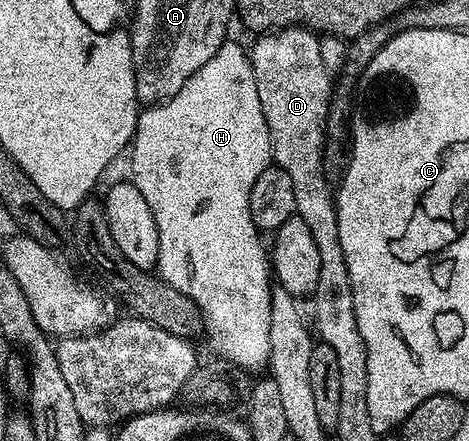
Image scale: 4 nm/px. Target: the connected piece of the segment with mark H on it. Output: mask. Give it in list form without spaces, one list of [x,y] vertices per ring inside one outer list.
[[[233,39],[225,40],[220,49],[212,56],[210,63],[206,63],[168,101],[162,101],[159,105],[145,108],[136,118],[136,135],[132,138],[130,154],[132,153],[132,184],[142,191],[142,199],[146,199],[150,211],[154,211],[154,223],[158,223],[158,266],[159,276],[165,285],[182,291],[200,308],[206,329],[216,333],[212,337],[212,349],[220,357],[241,365],[244,369],[264,369],[270,355],[270,307],[272,306],[273,278],[270,276],[270,265],[266,260],[266,245],[260,242],[261,230],[256,228],[254,219],[250,215],[250,191],[269,165],[273,164],[272,144],[270,143],[270,131],[266,127],[266,119],[262,115],[262,103],[258,103],[258,87],[254,83],[254,71],[252,70],[252,58],[249,50],[244,49]]]

